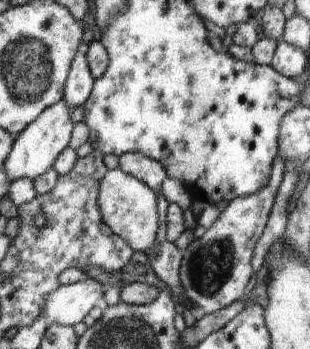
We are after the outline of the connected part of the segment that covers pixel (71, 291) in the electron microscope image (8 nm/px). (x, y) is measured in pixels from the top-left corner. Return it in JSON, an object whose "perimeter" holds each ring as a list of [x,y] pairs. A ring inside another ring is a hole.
{"perimeter":[[[89,278],[70,285],[59,285],[53,293],[46,296],[41,316],[49,325],[75,326],[85,321],[90,310],[102,304],[106,288]]]}

